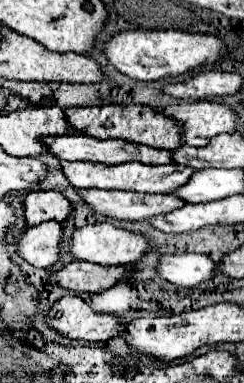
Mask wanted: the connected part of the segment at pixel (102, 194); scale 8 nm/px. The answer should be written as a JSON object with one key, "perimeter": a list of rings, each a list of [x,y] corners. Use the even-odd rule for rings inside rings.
{"perimeter":[[[79,189],[77,193],[93,213],[127,221],[139,221],[153,215],[163,215],[185,205],[181,199],[173,195],[149,195],[133,191],[105,191],[105,189]]]}

